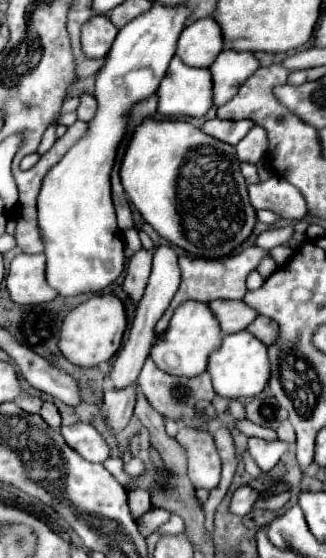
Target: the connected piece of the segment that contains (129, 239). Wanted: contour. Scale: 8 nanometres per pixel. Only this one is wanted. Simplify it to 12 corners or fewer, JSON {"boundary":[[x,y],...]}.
{"boundary":[[135,227],[122,233],[124,254],[130,258],[142,248]]}

